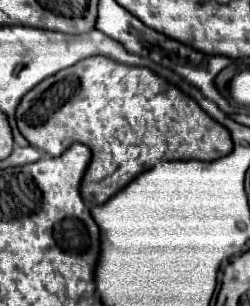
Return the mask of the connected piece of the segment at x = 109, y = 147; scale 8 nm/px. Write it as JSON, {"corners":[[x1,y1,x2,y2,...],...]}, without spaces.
{"corners":[[90,56,62,70,62,74,54,74,54,78,46,78,46,82,34,86,34,90,30,90,30,94,26,94,16,108,16,126,20,134,30,142,30,146,46,150,50,156,62,154,74,142,90,148,92,160,80,184,80,194,86,206,92,206,92,202,104,204,138,174,150,170,150,166,158,160,212,162,230,154,232,150,230,132,222,124,214,122,192,98,186,98,186,94,182,94,176,86,162,82,162,78,158,78,152,70,126,66,106,56]]}

